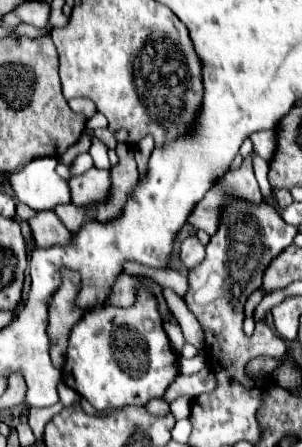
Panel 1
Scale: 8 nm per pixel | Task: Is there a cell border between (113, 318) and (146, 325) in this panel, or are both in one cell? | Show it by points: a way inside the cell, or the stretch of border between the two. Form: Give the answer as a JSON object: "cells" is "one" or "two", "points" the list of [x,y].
{"cells":"one","points":[[120,319]]}

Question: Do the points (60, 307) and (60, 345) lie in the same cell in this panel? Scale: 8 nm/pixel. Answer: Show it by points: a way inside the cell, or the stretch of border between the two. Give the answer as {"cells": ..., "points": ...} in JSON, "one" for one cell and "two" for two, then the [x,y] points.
{"cells":"one","points":[[60,326]]}

